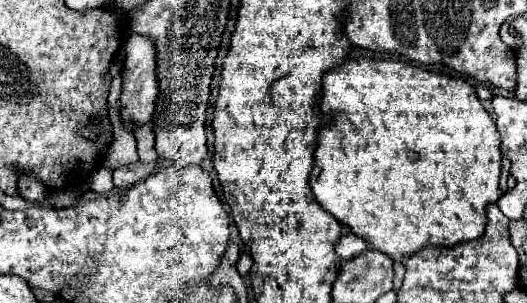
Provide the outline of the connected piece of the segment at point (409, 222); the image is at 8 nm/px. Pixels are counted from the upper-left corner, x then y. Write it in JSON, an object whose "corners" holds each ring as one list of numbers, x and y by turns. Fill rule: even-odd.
{"corners":[[359,57,359,59,347,59,343,65,329,69,323,75,323,99,321,99,321,111,325,111,323,127,317,133,317,149,315,149,315,167,309,177,309,185,319,201,319,205,335,215,337,221,351,227,351,231,359,237,363,237,373,249,387,253,395,261,401,261,401,257,411,255,419,251,425,245,455,245,463,241,471,241,483,235,487,217,485,217,485,205,491,201,497,201,499,193,499,173,501,173,501,151,499,151,499,135,495,131,495,123,489,117,489,113,483,109,479,97,475,95,475,89,459,77,451,77,445,73,431,73,425,69,419,69,411,63,393,61,393,59,373,59,373,57]]}

